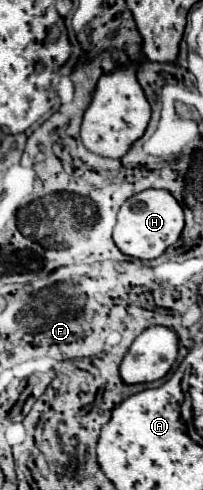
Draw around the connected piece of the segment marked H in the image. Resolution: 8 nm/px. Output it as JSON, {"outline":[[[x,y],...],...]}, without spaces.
{"outline":[[[145,190],[131,196],[117,214],[117,224],[113,228],[115,246],[131,258],[151,260],[161,256],[169,246],[173,246],[183,230],[183,208],[167,190]]]}

